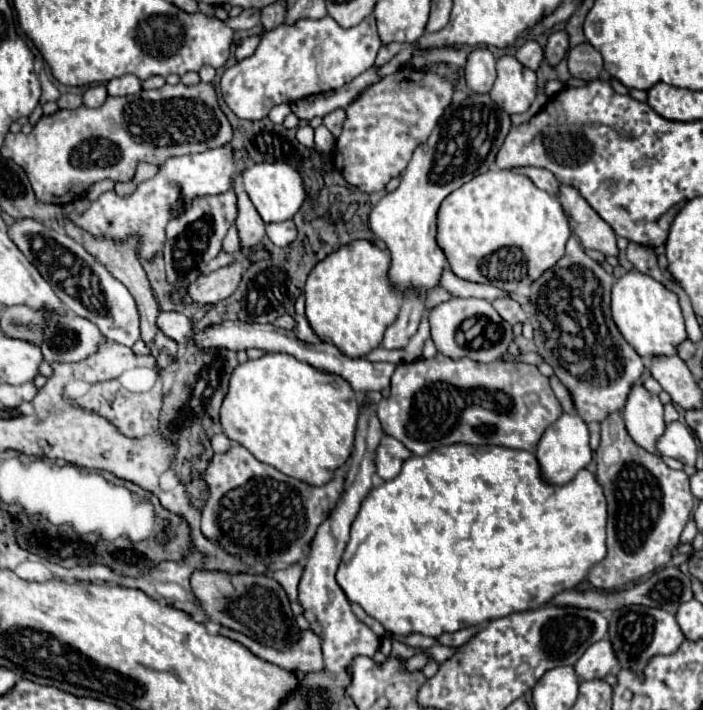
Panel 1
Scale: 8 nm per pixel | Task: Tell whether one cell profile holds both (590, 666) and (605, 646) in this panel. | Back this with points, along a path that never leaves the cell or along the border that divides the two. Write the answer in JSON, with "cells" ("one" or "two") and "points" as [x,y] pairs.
{"cells":"one","points":[[591,667]]}

